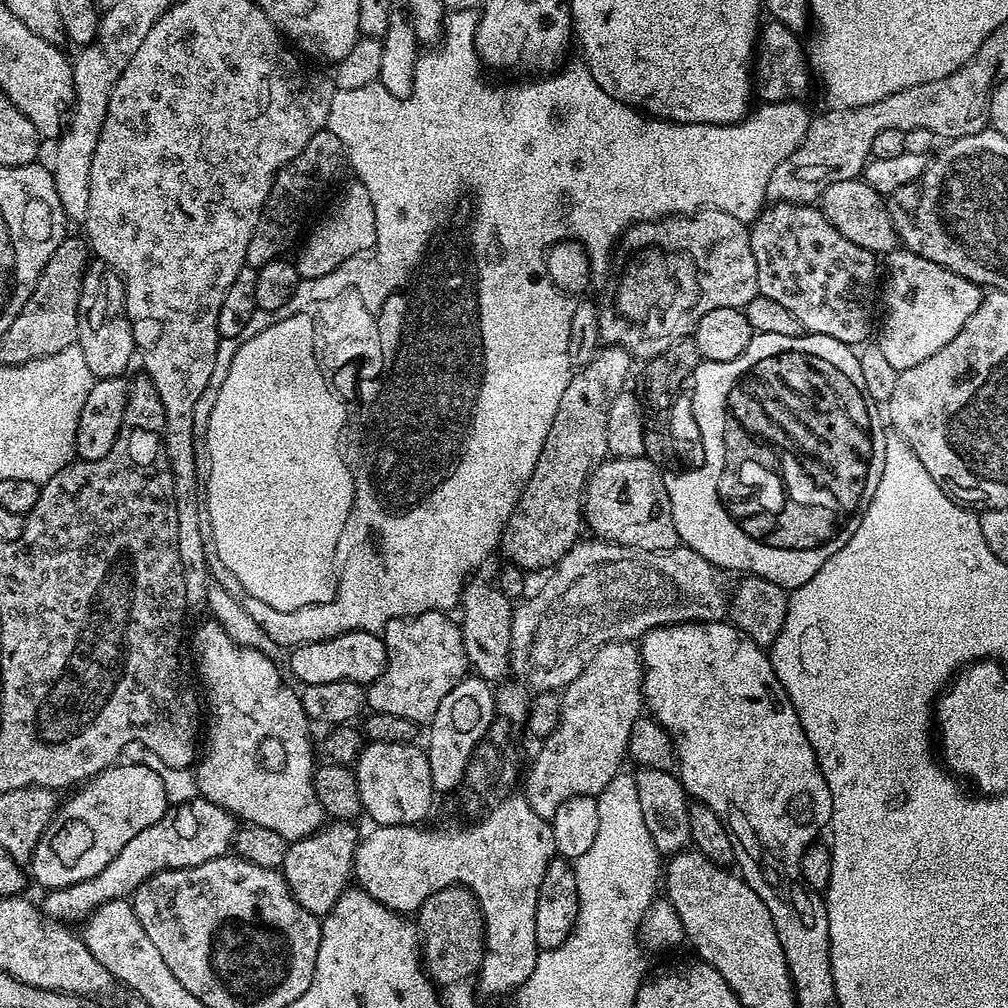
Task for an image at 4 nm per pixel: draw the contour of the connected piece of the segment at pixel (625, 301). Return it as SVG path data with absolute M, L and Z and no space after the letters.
M702 208L686 216L659 218L629 227L623 233L624 265L616 276L616 289L604 300L608 309L598 318L609 345L626 348L641 361L652 360L662 350L695 333L702 314L719 308L744 310L758 295L758 266L750 246L750 228L717 208Z

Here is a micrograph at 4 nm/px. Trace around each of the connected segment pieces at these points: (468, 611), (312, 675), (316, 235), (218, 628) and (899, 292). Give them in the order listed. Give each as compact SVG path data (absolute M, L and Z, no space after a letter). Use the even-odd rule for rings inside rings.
M473 579L465 583L458 605L464 611L464 620L459 621L460 633L464 635L466 658L471 671L489 682L496 682L506 672L506 661L512 655L512 614L513 601L507 600L495 583ZM473 583L473 584L472 584Z
M347 632L313 644L297 644L291 649L288 668L300 679L301 685L314 682L358 682L373 684L384 672L388 659L383 639L374 632Z
M352 182L340 205L325 220L318 221L316 229L310 232L307 233L308 241L306 236L294 256L296 272L304 282L319 282L324 276L336 272L342 262L371 252L376 247L376 211L364 183Z
M209 619L208 624L200 624L196 630L198 632L196 640L204 649L200 652L200 680L205 684L204 692L202 688L202 696L206 701L206 712L208 708L208 753L203 753L202 759L199 761L198 769L198 792L203 799L216 803L218 806L225 808L227 812L231 812L233 816L241 821L249 824L264 824L266 830L278 830L282 834L282 838L288 841L300 840L306 834L320 831L325 823L326 817L320 811L320 803L318 802L318 794L312 792L312 773L314 771L314 763L312 764L312 740L308 736L304 736L304 724L306 725L306 717L302 710L302 702L298 698L297 689L280 688L280 676L276 672L272 672L273 665L265 661L264 657L259 656L258 650L250 650L234 646L231 638L226 634L226 630L218 621Z
M893 250L887 253L888 260L888 285L882 288L882 304L888 307L888 317L884 320L884 337L878 340L882 353L886 354L887 361L894 366L899 373L905 372L910 366L918 366L930 358L930 354L938 354L946 342L950 342L966 326L970 314L978 310L982 299L981 285L970 282L958 274L954 274L949 268L938 266L926 258L922 258L917 252L907 250Z

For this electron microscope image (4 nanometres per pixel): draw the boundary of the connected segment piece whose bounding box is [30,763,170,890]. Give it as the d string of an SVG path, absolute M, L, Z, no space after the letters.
M115 763L104 769L91 780L85 780L75 789L77 791L68 801L61 803L48 823L48 828L32 851L30 869L32 876L44 887L44 890L64 888L68 884L76 884L79 880L92 880L114 858L118 858L118 850L134 838L134 834L142 834L146 826L154 826L158 818L162 818L170 805L166 798L166 790L162 786L162 778L150 766L145 764L120 765Z

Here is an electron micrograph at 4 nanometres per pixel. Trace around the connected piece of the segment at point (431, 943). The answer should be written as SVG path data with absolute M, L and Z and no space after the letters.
M453 886L443 888L430 898L424 900L420 911L415 913L414 923L418 929L420 938L420 955L425 972L437 985L460 986L477 975L480 970L480 963L484 957L484 915L480 909L478 898L469 888L463 886Z

